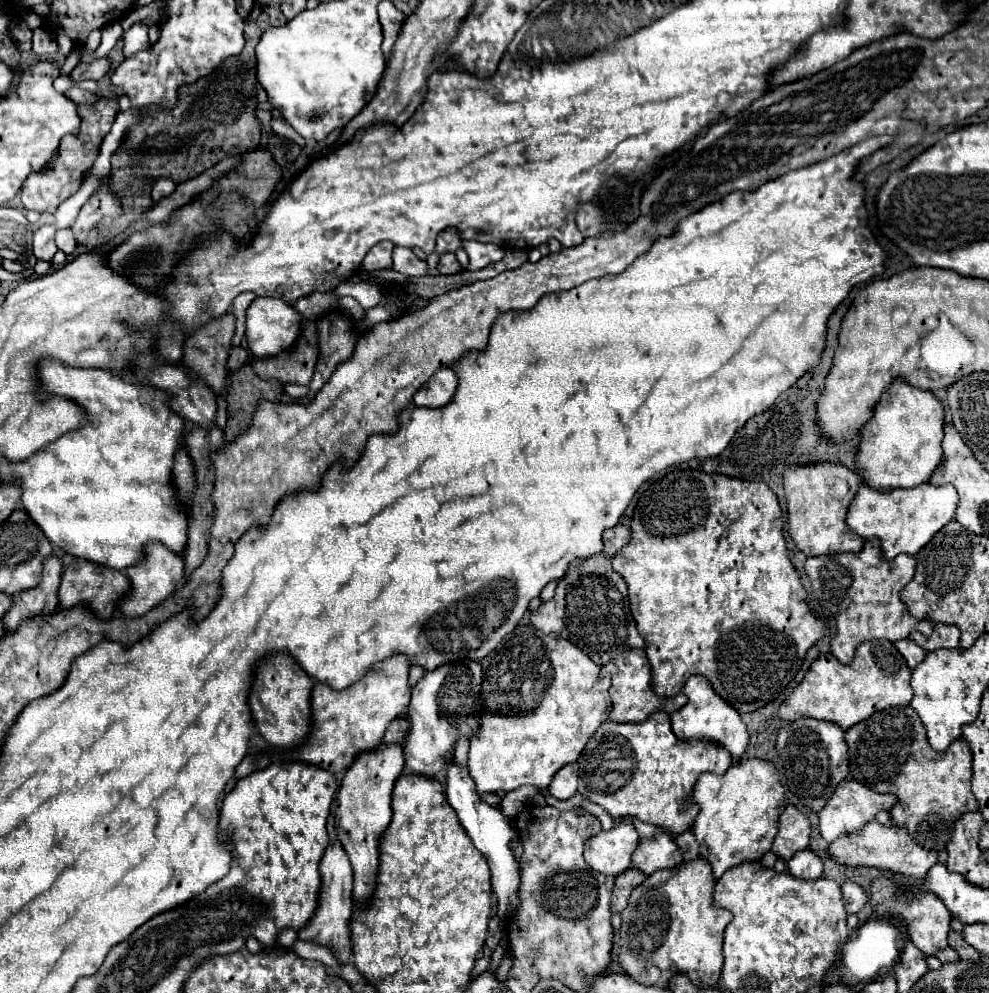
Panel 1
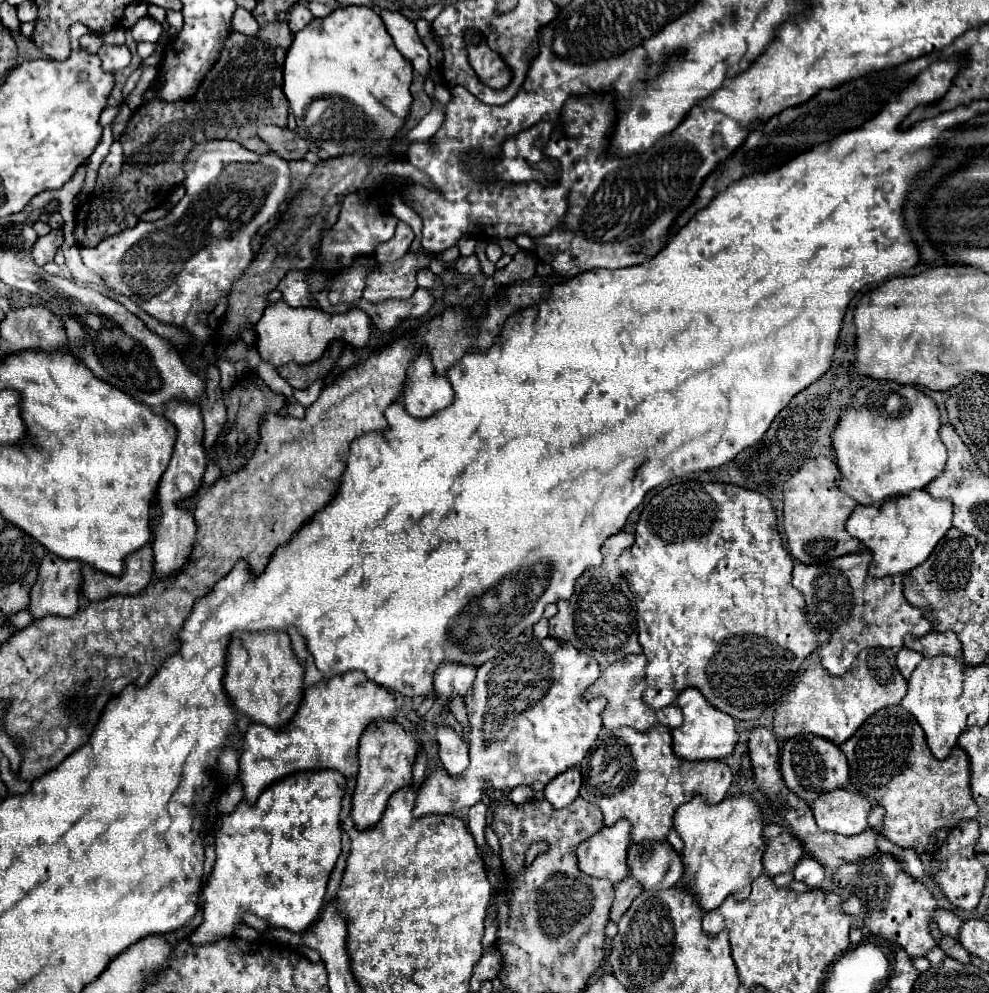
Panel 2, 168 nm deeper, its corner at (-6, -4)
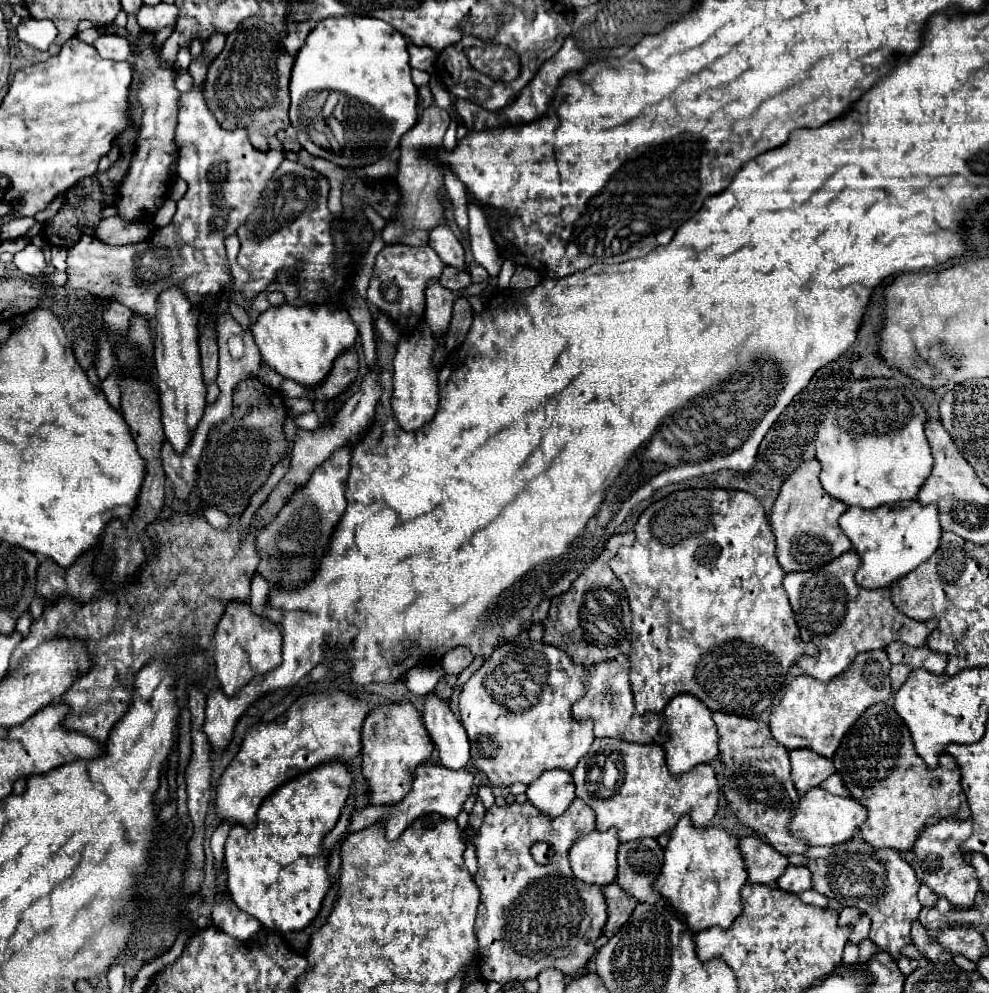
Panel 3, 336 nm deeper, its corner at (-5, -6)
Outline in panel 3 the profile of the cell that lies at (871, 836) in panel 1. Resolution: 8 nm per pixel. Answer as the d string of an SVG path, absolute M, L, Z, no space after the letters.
M713 714L719 732L719 754L723 764L723 776L727 776L723 784L723 794L733 810L735 818L755 830L759 836L765 836L767 844L771 844L781 854L803 854L807 842L799 842L787 830L787 822L791 814L795 814L795 806L799 804L799 792L791 780L791 762L789 752L773 738L769 726L761 720L733 716L733 714Z

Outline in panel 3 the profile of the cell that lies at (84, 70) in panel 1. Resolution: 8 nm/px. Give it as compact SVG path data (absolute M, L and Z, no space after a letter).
M103 34L95 40L93 44L97 48L97 52L103 58L111 58L111 60L129 60L131 56L131 44L127 38L123 36L115 36L115 34Z

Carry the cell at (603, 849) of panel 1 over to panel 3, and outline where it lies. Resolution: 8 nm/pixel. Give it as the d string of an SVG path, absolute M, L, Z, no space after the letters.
M617 830L589 832L579 838L569 850L569 864L573 874L595 886L607 886L617 876Z

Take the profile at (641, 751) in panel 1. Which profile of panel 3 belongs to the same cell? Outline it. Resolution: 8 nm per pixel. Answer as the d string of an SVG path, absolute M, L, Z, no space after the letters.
M597 738L571 776L577 786L577 798L593 808L597 816L597 830L617 828L619 842L643 836L659 838L663 832L673 830L681 816L689 816L695 828L703 828L717 812L719 786L713 768L699 764L681 776L671 776L659 746Z

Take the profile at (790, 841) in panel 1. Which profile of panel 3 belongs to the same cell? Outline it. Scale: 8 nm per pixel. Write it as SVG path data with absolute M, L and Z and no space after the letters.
M739 838L739 850L747 868L747 882L771 886L787 868L787 858L761 838Z

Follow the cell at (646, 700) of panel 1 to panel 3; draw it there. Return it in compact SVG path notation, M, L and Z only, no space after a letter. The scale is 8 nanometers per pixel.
M621 654L613 660L601 662L599 666L587 666L589 676L589 690L585 696L573 704L571 714L577 722L583 722L587 718L593 720L595 738L617 738L625 742L635 744L657 744L661 746L667 736L663 736L659 730L663 726L663 714L639 714L633 704L631 684L629 684L629 656Z

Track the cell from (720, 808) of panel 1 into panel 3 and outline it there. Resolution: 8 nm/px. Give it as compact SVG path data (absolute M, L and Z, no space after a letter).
M681 818L665 848L665 862L655 888L695 934L713 926L729 928L741 912L739 890L747 882L747 872L739 862L735 842L737 836L727 834L723 828L695 830L689 818Z

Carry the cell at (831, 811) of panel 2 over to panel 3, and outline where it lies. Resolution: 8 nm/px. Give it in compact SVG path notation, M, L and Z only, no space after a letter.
M813 788L799 798L799 808L789 822L789 830L795 838L801 838L811 846L835 846L843 840L849 840L857 826L863 824L863 818L867 818L867 810L863 810L855 798L833 796L823 788Z

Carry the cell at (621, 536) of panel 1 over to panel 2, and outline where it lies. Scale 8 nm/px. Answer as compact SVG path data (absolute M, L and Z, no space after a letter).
M618 532L608 542L604 542L604 564L600 576L586 576L582 578L582 582L578 578L572 598L558 600L558 614L550 618L550 638L568 642L582 652L594 656L600 664L600 670L616 660L622 660L628 654L642 652L636 626L636 598L630 592L622 572L616 570L616 558L632 544L634 534L630 532Z

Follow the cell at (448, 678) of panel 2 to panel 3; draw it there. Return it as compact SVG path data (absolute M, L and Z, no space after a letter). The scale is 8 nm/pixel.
M455 646L455 648L451 648L451 650L443 656L443 670L445 670L449 676L457 676L457 674L461 674L471 662L473 662L471 650L465 650L465 646Z

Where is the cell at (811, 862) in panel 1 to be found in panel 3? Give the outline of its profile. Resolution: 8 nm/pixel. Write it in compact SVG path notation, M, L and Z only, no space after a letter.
M787 866L777 880L777 886L791 894L801 894L811 888L811 872L807 866Z

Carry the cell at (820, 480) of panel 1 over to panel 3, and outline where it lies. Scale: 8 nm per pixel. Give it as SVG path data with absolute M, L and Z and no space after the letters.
M817 460L803 462L787 482L783 482L777 500L771 508L771 528L777 540L777 558L785 572L815 570L841 554L851 550L849 538L839 530L839 516L847 510L847 504L831 498L819 484L821 466Z

